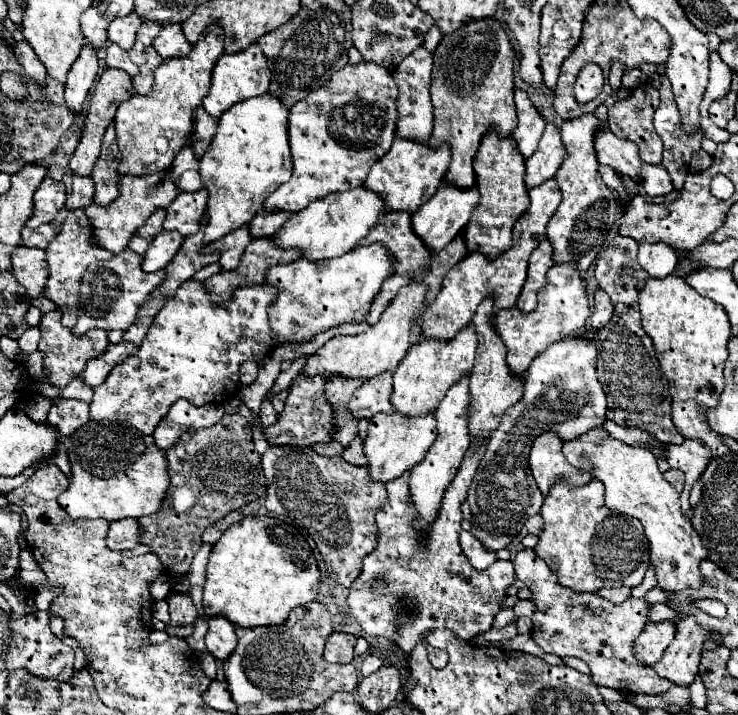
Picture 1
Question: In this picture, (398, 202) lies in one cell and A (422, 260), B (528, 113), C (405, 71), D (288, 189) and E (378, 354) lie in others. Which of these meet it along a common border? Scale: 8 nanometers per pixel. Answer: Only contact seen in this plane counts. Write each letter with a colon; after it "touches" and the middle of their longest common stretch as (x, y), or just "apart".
A: touches (399, 212)
B: apart
C: touches (412, 140)
D: touches (378, 160)
E: apart

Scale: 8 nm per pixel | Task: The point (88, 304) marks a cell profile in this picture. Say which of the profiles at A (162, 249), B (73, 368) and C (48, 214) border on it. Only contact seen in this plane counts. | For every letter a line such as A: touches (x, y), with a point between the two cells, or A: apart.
A: touches (145, 271)
B: touches (87, 333)
C: apart

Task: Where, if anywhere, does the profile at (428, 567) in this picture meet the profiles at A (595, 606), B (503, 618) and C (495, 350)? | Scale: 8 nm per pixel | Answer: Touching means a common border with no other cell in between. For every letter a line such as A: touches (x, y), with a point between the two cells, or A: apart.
A: touches (514, 571)
B: touches (494, 617)
C: touches (480, 442)

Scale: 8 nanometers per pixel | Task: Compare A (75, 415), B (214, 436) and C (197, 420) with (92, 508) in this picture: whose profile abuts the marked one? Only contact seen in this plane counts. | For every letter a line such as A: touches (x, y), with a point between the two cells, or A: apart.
A: touches (76, 429)
B: touches (166, 489)
C: touches (156, 444)

